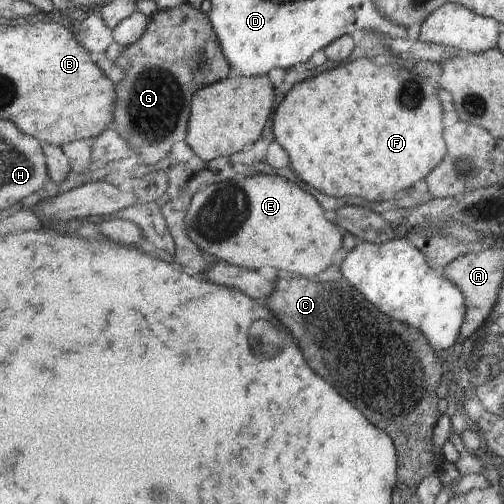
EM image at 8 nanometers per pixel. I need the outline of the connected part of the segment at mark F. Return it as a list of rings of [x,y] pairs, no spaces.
[[[362,57],[293,85],[273,114],[271,132],[288,156],[289,169],[307,186],[325,196],[357,196],[365,202],[385,202],[407,192],[443,160],[446,150],[441,114],[435,88],[427,78],[411,74],[406,66],[379,66]]]

